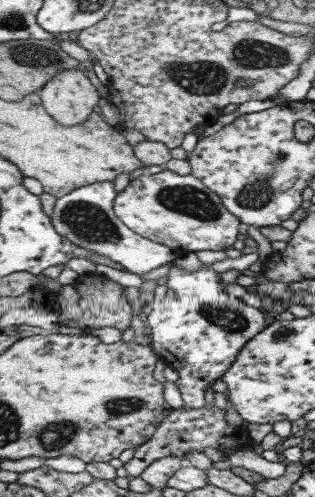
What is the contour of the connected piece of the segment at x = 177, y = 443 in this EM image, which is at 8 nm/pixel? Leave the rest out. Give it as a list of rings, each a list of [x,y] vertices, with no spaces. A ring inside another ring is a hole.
[[[203,405],[201,408],[188,409],[181,407],[177,410],[172,410],[163,420],[157,425],[155,432],[151,438],[134,450],[133,457],[129,461],[122,464],[126,473],[133,477],[140,476],[143,469],[151,464],[155,459],[163,458],[164,456],[176,456],[183,458],[186,452],[197,450],[200,454],[206,448],[217,448],[226,454],[237,450],[238,447],[243,447],[248,444],[247,431],[243,426],[233,426],[225,421],[225,411],[215,407]]]

